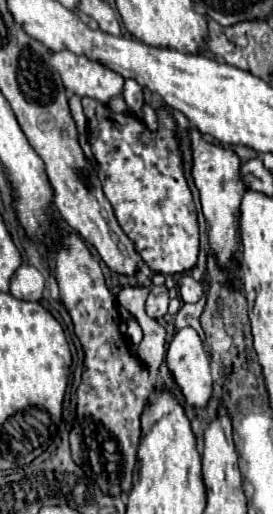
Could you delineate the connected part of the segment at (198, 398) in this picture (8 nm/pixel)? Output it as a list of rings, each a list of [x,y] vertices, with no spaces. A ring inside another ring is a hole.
[[[182,328],[172,338],[166,362],[190,406],[206,406],[212,394],[210,356],[194,328]]]

